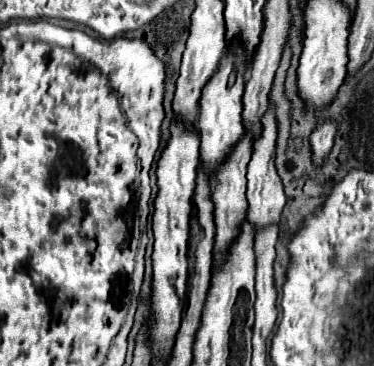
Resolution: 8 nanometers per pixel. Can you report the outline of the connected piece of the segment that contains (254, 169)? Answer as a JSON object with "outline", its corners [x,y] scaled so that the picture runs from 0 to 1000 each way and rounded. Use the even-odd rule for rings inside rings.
{"outline":[[[719,287],[709,320],[703,320],[703,363],[687,380],[687,391],[676,396],[676,423],[660,456],[660,549],[666,549],[666,571],[660,571],[660,598],[666,609],[682,620],[682,631],[693,631],[698,620],[714,615],[746,615],[751,604],[751,577],[767,555],[762,527],[757,527],[757,500],[741,478],[735,462],[735,380],[741,380],[741,336],[730,320],[730,287]]]}

